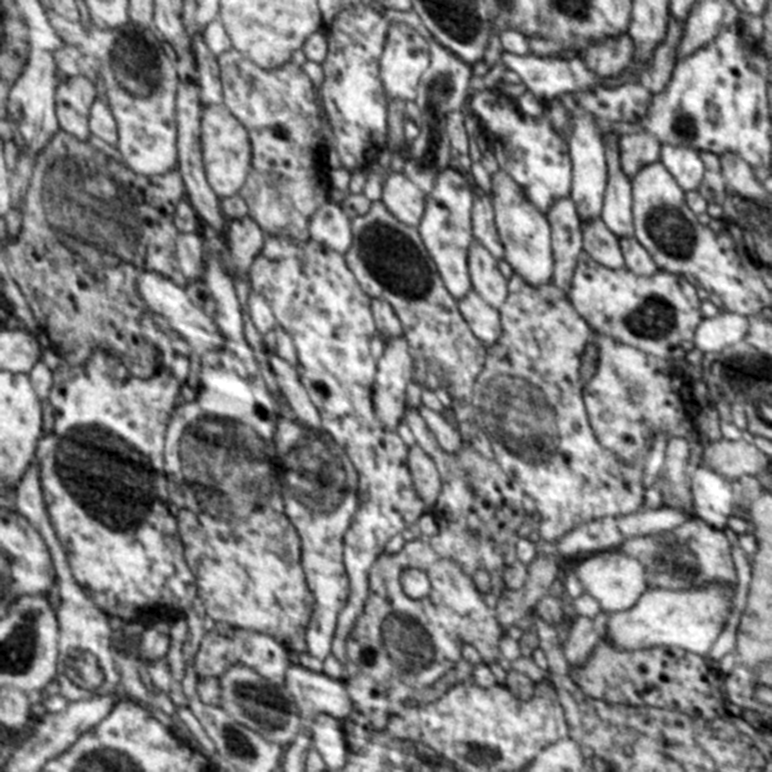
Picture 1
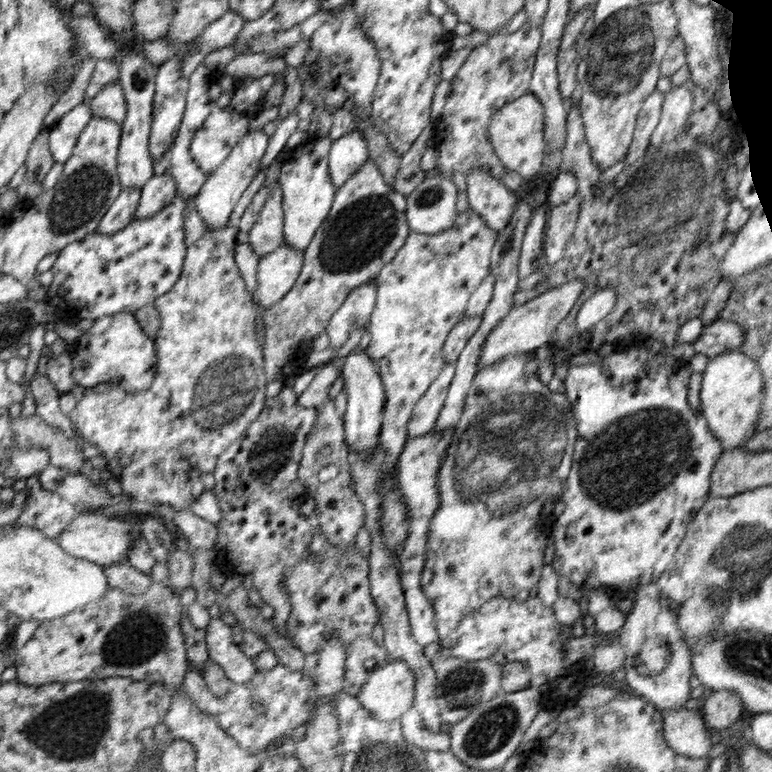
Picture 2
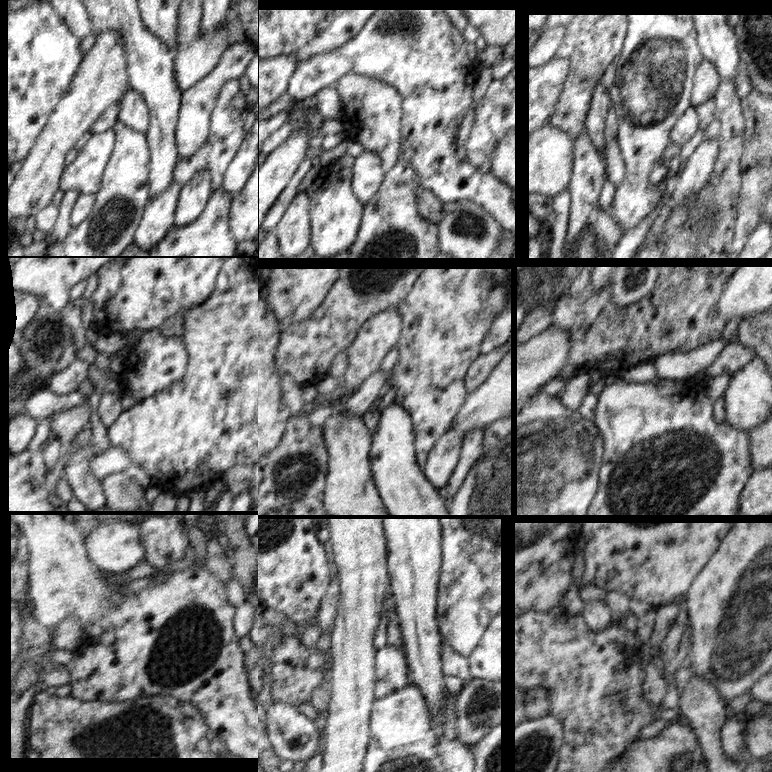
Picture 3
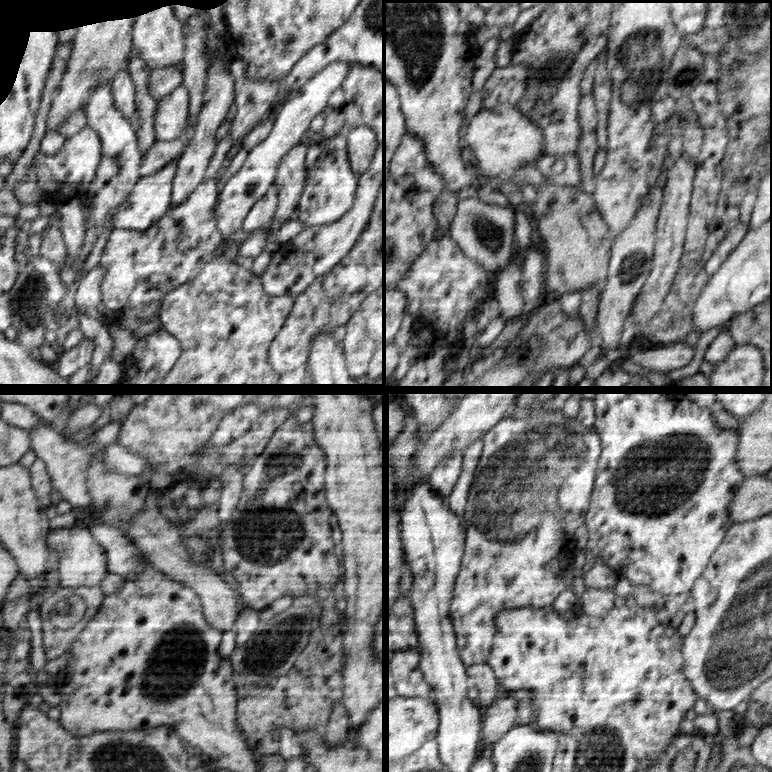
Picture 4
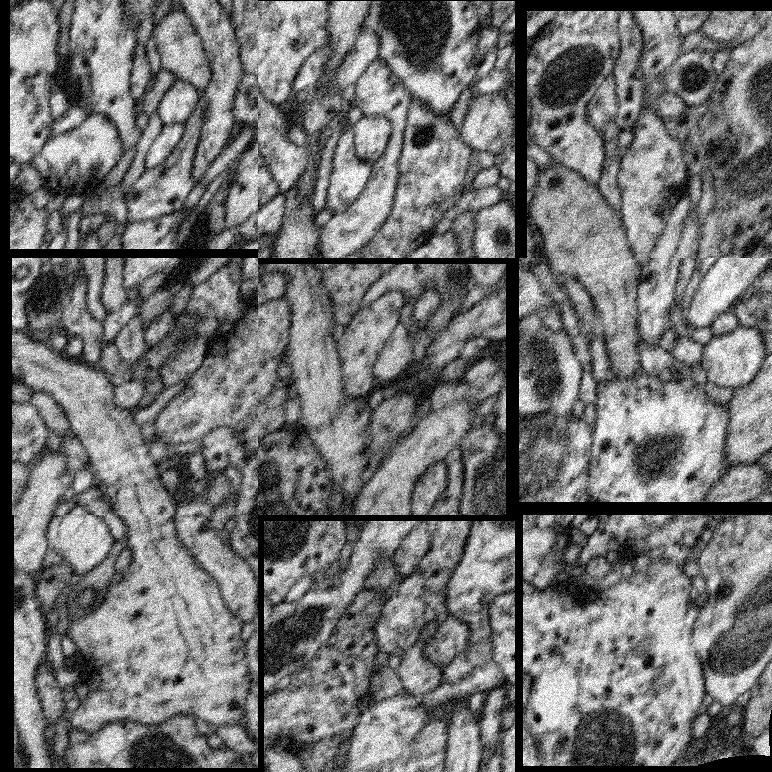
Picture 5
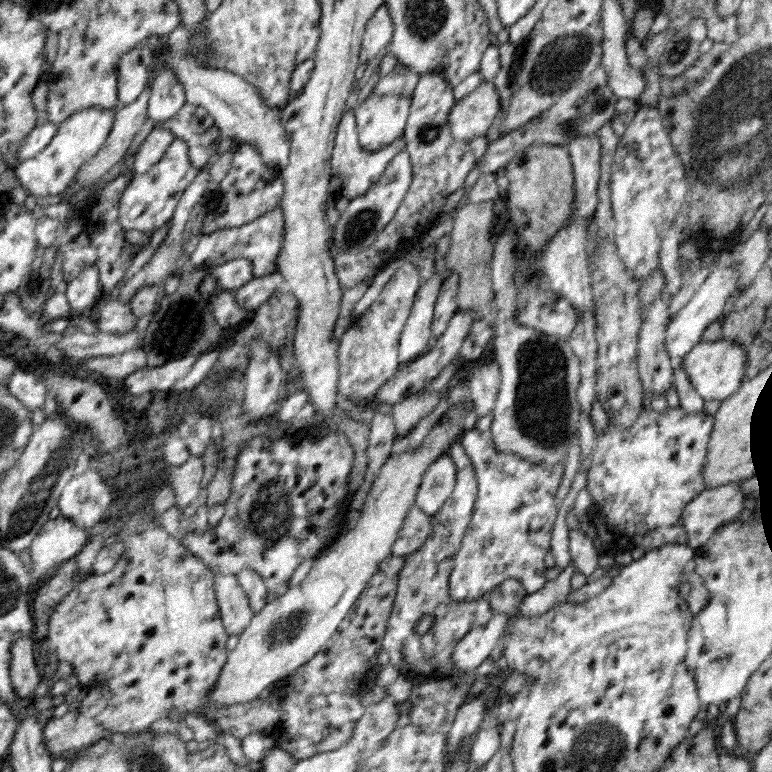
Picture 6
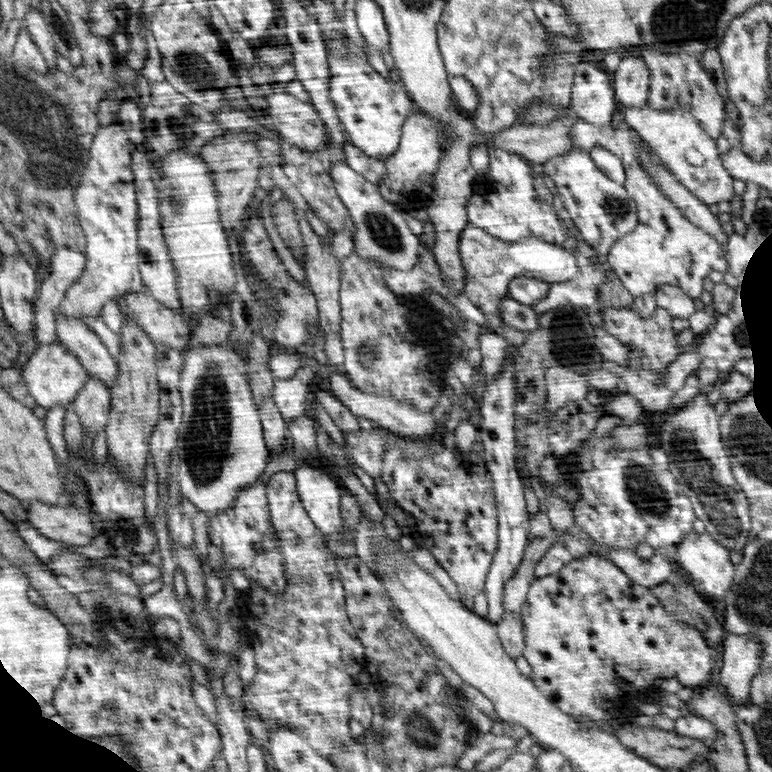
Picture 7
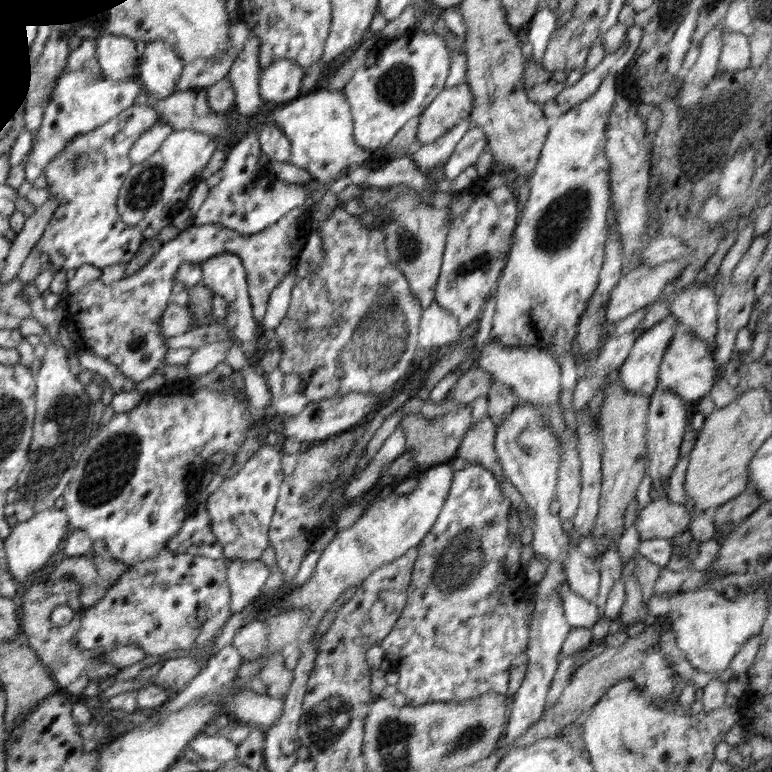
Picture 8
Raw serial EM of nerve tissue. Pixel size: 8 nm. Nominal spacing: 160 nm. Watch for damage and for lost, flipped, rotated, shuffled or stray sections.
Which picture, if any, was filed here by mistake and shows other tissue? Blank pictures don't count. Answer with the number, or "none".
none

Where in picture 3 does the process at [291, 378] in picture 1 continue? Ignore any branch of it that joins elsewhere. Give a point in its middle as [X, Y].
[442, 461]

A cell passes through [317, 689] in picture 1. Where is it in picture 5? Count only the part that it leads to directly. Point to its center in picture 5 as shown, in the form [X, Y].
[384, 732]

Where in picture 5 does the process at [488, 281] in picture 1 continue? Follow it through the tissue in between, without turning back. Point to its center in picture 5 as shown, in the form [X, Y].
[257, 104]

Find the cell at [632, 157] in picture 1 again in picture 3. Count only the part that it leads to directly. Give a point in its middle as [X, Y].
[135, 111]

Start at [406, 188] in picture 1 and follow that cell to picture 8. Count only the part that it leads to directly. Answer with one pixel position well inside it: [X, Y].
[398, 82]

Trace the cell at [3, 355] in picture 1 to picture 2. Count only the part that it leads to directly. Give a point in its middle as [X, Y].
[719, 336]

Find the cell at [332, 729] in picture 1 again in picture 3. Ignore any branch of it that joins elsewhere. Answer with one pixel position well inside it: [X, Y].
[457, 757]

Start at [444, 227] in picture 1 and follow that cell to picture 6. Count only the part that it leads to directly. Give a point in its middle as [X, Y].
[353, 169]

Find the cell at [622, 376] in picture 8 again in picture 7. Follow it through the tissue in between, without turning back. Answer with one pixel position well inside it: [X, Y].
[76, 337]

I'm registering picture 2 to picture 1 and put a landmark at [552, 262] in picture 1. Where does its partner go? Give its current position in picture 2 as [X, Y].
[196, 236]

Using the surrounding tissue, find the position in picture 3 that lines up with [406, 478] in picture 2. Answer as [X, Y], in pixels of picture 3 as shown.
[432, 509]

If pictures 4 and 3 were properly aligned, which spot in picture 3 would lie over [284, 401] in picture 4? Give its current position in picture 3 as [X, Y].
[285, 405]

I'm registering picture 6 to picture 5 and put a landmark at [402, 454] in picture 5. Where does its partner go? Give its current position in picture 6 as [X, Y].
[412, 448]

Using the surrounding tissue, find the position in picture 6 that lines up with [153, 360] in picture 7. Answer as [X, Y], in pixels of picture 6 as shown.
[602, 351]

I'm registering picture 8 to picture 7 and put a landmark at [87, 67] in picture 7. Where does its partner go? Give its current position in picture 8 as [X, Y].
[671, 58]

